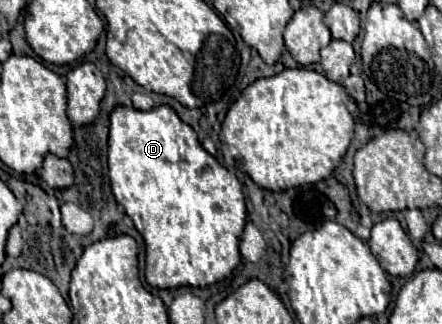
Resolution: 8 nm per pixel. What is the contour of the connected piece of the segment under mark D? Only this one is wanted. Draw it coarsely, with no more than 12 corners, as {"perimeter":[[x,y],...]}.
{"perimeter":[[163,104],[110,114],[117,202],[145,280],[239,266],[241,184]]}

